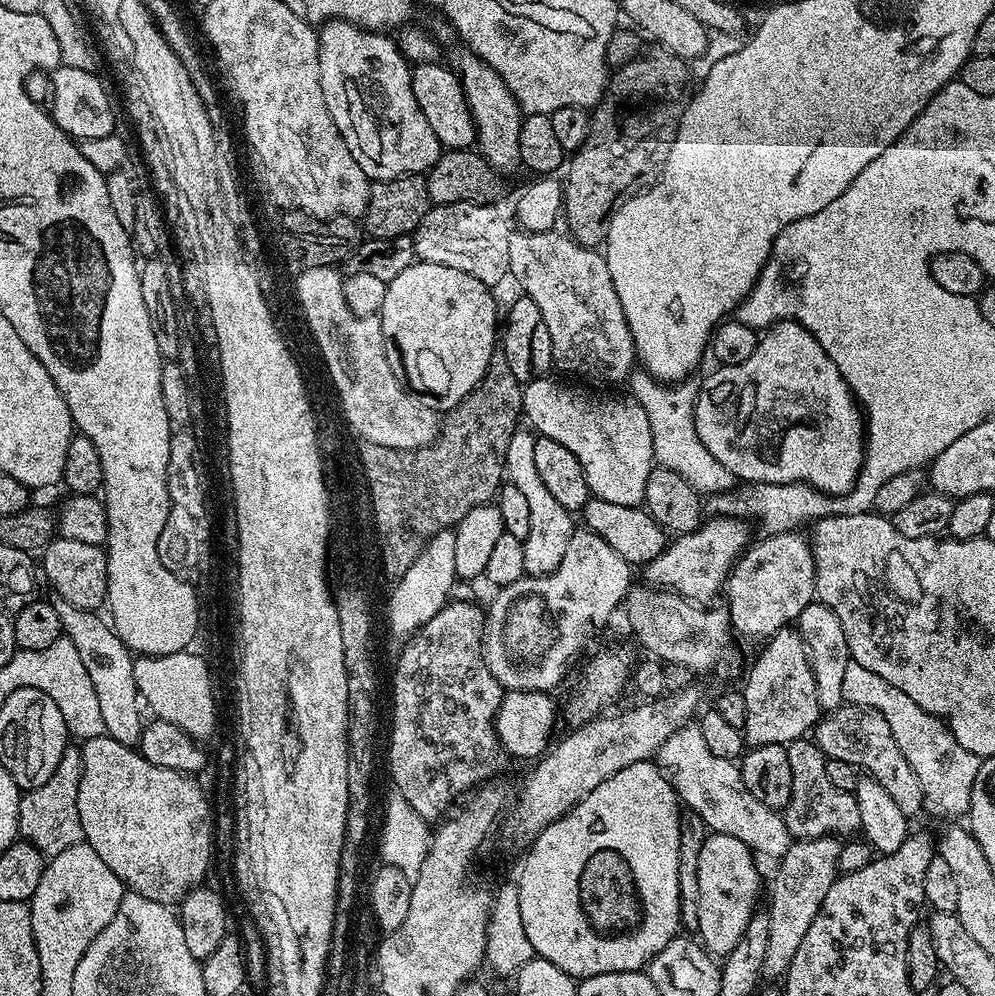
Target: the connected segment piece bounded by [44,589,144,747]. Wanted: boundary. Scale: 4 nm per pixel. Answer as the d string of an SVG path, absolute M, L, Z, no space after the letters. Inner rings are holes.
M49 589L44 598L50 602L50 606L57 611L58 620L62 622L65 639L74 643L78 650L78 656L94 685L94 692L98 697L98 706L101 707L104 731L116 741L122 742L128 747L137 747L141 738L141 730L144 725L140 718L142 704L139 699L137 683L134 681L133 662L135 657L122 642L112 626L93 609L74 607L66 602L62 594Z

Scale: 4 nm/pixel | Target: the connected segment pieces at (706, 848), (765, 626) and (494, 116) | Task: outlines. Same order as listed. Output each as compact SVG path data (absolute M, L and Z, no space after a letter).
M709 834L702 846L702 854L698 854L698 936L709 953L723 958L727 956L742 938L742 930L750 922L754 905L752 905L752 859L754 853L738 838L730 838L730 834Z
M799 531L774 532L772 536L757 539L737 560L728 576L726 611L732 631L737 637L745 636L748 640L767 641L780 628L795 625L796 619L814 602L816 595L816 563L812 557L812 546L807 539L800 537Z
M470 51L461 52L454 68L460 77L460 83L464 85L464 93L476 123L478 151L497 173L505 174L504 172L512 172L515 168L519 169L521 162L518 142L524 121L520 104L514 98L514 94L507 92L506 82L489 64L482 62L482 58Z

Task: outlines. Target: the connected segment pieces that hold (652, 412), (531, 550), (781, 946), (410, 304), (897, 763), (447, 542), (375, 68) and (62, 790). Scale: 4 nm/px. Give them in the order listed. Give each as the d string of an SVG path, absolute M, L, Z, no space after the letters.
M643 370L633 371L630 377L631 395L644 410L648 419L648 435L650 437L650 456L659 467L674 470L674 474L682 474L690 486L696 484L694 490L700 491L700 464L712 464L714 454L706 450L702 438L698 438L694 426L694 406L698 384L695 379L689 378L677 383L667 385L657 384L649 372Z
M518 430L510 438L510 446L506 446L504 471L507 483L518 486L527 498L530 509L530 534L526 534L524 549L526 550L526 573L529 576L544 576L548 572L556 571L558 562L562 562L562 554L566 554L566 546L570 546L570 538L574 531L573 513L566 510L566 506L559 504L546 490L534 463L534 442L536 436L531 431Z
M834 836L797 840L789 843L786 854L779 857L777 864L780 865L772 876L772 889L768 892L766 905L770 918L770 942L766 942L765 977L787 976L790 962L794 962L794 954L798 954L798 946L802 946L806 930L810 930L810 922L814 922L826 894L830 894L830 886L837 878L841 845Z
M423 262L402 270L402 274L388 284L386 302L382 302L378 313L382 334L389 349L400 355L398 368L407 387L438 413L446 414L480 385L492 353L497 351L498 320L496 324L496 300L492 292L489 285L462 270Z
M845 702L833 712L823 713L816 721L814 743L823 750L827 759L850 762L856 769L874 777L886 790L886 794L894 798L894 803L904 816L915 818L920 807L925 807L924 791L918 782L918 774L910 770L906 754L898 750L898 742L894 742L894 734L890 734L890 726L886 718L878 714L878 710Z
M444 529L428 540L428 544L420 552L418 558L411 564L406 574L396 581L394 589L387 597L389 616L394 622L395 633L398 637L411 637L438 612L451 597L452 587L457 580L455 567L455 533Z
M345 20L319 25L318 35L318 82L322 82L326 110L369 181L427 173L442 155L442 145L414 98L409 57L400 53L391 35L370 32Z
M69 746L62 754L62 762L54 768L54 774L42 786L29 788L20 797L18 822L19 835L32 847L51 858L62 854L70 846L84 840L82 818L78 818L78 782L82 782L82 758L80 748Z

